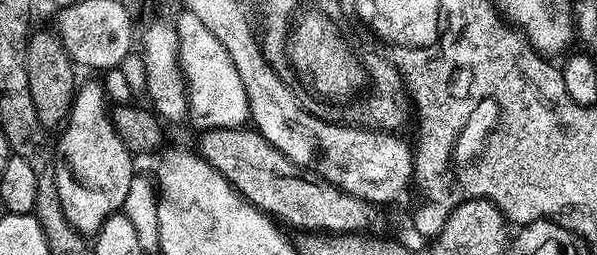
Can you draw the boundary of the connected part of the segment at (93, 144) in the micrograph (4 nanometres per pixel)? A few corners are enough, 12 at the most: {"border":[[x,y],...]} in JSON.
{"border":[[101,81],[56,142],[60,208],[97,235],[136,182]]}

